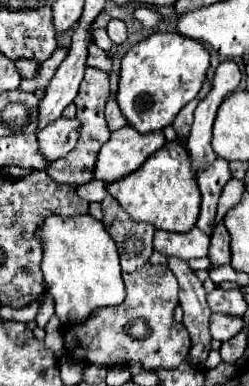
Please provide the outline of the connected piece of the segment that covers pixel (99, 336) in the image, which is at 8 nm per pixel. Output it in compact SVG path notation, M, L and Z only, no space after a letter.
M145 263L133 275L123 273L127 297L117 307L99 307L87 321L65 327L65 349L71 357L81 363L97 365L119 365L119 363L141 363L143 369L173 369L191 349L191 339L183 325L173 321L173 309L177 307L179 283L167 265Z

